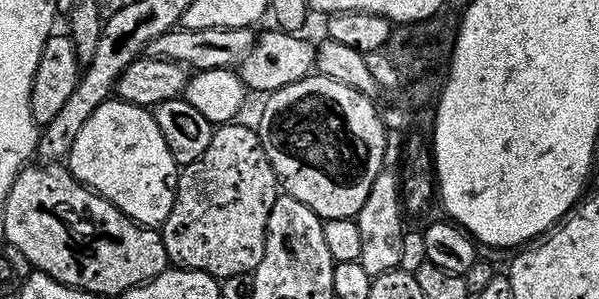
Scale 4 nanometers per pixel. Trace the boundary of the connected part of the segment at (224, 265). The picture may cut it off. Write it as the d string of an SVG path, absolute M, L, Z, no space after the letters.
M225 124L214 133L211 144L207 148L207 152L198 160L198 162L188 163L180 171L177 180L177 202L173 206L173 214L165 222L163 227L163 237L165 240L165 247L169 253L170 259L174 263L182 262L182 267L189 270L201 270L204 274L209 274L211 277L224 280L226 278L234 278L240 274L246 276L252 275L259 268L259 264L263 260L263 252L265 251L265 237L269 231L269 221L271 220L271 212L275 208L279 197L279 179L277 171L274 170L268 152L265 151L265 143L262 135L256 129L242 126L240 124Z

